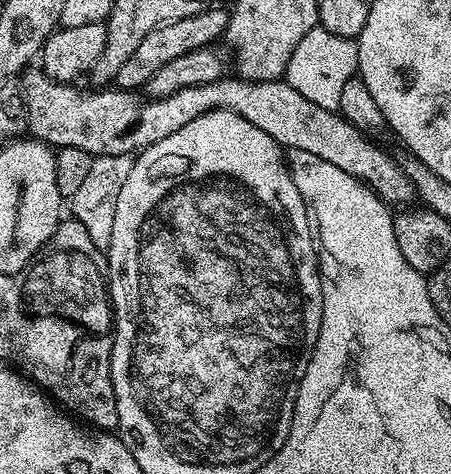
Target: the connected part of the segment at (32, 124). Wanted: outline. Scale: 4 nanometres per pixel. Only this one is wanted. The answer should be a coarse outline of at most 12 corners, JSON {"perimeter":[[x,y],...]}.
{"perimeter":[[37,67],[27,129],[57,149],[136,155],[226,109],[282,150],[360,178],[390,207],[404,168],[283,79],[226,75],[140,101]]}

